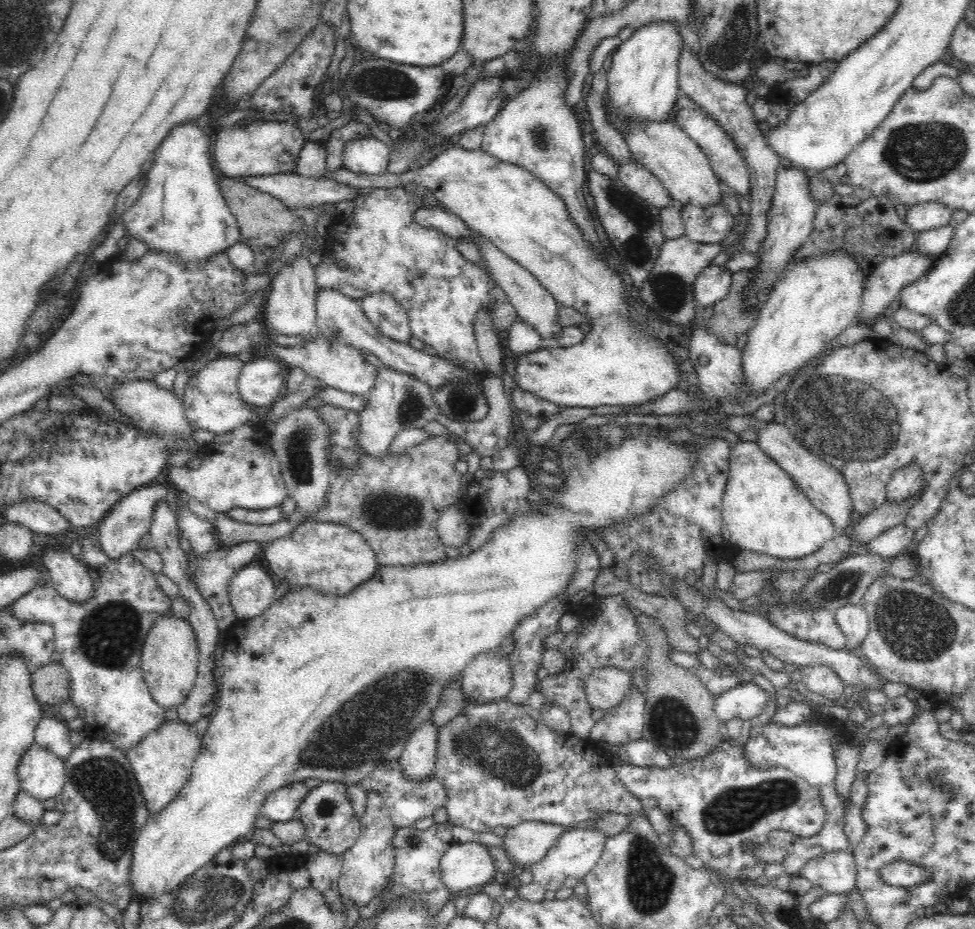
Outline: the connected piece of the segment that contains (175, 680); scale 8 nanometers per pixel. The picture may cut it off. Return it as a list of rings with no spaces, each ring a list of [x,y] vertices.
[[[170,612],[161,616],[150,629],[141,650],[141,671],[148,685],[152,698],[164,712],[181,705],[185,700],[197,677],[199,648],[197,640],[186,619],[174,617]]]

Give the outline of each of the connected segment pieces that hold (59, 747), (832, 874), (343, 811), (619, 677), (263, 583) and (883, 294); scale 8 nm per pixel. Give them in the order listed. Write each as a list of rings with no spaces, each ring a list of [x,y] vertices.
[[[44,716],[34,731],[35,743],[64,760],[72,752],[70,731],[66,723],[55,717]]]
[[[846,849],[809,860],[799,875],[822,887],[827,894],[842,894],[855,888],[856,871],[853,850]]]
[[[322,781],[312,788],[298,804],[295,818],[304,825],[304,839],[328,854],[343,854],[361,835],[361,824],[348,798],[347,785],[336,781]]]
[[[616,667],[597,668],[585,684],[590,706],[604,712],[618,706],[633,688],[630,673]]]
[[[259,565],[236,570],[229,580],[229,600],[238,619],[262,614],[275,602],[277,587],[270,574]]]
[[[913,250],[896,257],[890,257],[872,271],[869,271],[867,285],[863,290],[861,308],[857,314],[860,317],[859,322],[864,324],[864,322],[872,322],[874,318],[879,318],[879,315],[883,317],[891,307],[897,305],[902,288],[918,280],[933,265],[933,262],[941,256],[922,254]]]

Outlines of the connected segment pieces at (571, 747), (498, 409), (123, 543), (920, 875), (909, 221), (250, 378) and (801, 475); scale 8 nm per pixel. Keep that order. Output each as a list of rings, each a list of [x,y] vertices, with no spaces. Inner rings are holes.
[[[506,698],[497,703],[478,704],[468,701],[458,716],[438,729],[434,776],[446,791],[445,808],[453,826],[470,828],[474,833],[492,832],[496,826],[513,827],[524,821],[538,821],[566,828],[586,822],[600,813],[644,815],[659,834],[668,833],[672,820],[658,807],[649,807],[632,794],[620,780],[600,743],[589,737],[560,736],[542,722],[540,712],[529,704],[514,705]]]
[[[488,375],[486,378],[480,380],[481,389],[488,402],[488,408],[490,412],[482,419],[476,422],[460,422],[456,420],[450,420],[442,413],[437,414],[437,421],[448,429],[456,436],[461,438],[468,444],[473,452],[476,452],[481,457],[493,457],[498,450],[503,450],[508,444],[511,430],[514,427],[513,416],[514,416],[514,405],[511,403],[508,394],[504,390],[504,379],[502,376]]]
[[[151,483],[144,487],[138,487],[114,504],[107,516],[101,520],[97,529],[97,542],[102,553],[106,554],[108,558],[119,559],[136,548],[140,537],[148,533],[155,510],[154,506],[168,496],[168,488],[164,485]]]
[[[895,861],[879,870],[880,876],[888,885],[909,888],[917,888],[922,882],[930,879],[932,873],[918,865],[912,865],[905,861]]]
[[[936,203],[911,205],[907,208],[904,222],[914,232],[919,233],[930,229],[940,228],[944,224],[951,224],[952,210]]]
[[[256,358],[242,366],[237,378],[237,387],[244,402],[250,406],[268,406],[276,401],[284,387],[282,368],[277,361]]]
[[[782,423],[763,424],[758,427],[758,447],[766,452],[778,465],[787,472],[790,479],[802,490],[810,503],[826,514],[834,524],[835,535],[849,534],[858,517],[854,514],[850,488],[841,472],[814,453],[809,452],[804,445],[798,443],[792,431]]]

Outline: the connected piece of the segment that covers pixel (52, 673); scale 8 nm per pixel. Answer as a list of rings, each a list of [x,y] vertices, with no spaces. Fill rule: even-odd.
[[[50,662],[30,674],[32,693],[39,703],[59,705],[70,698],[68,671],[62,663]]]

